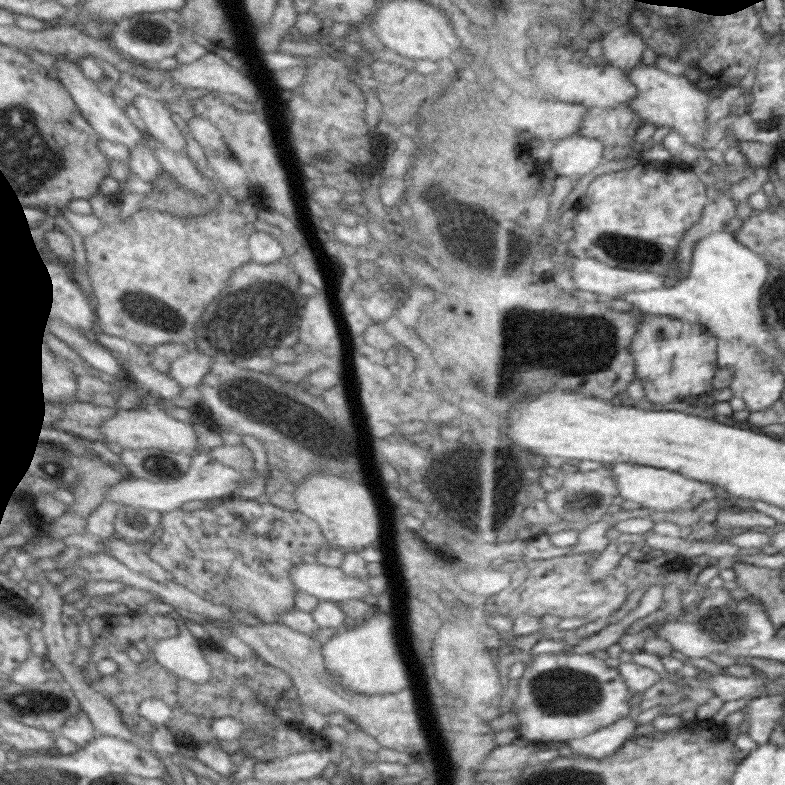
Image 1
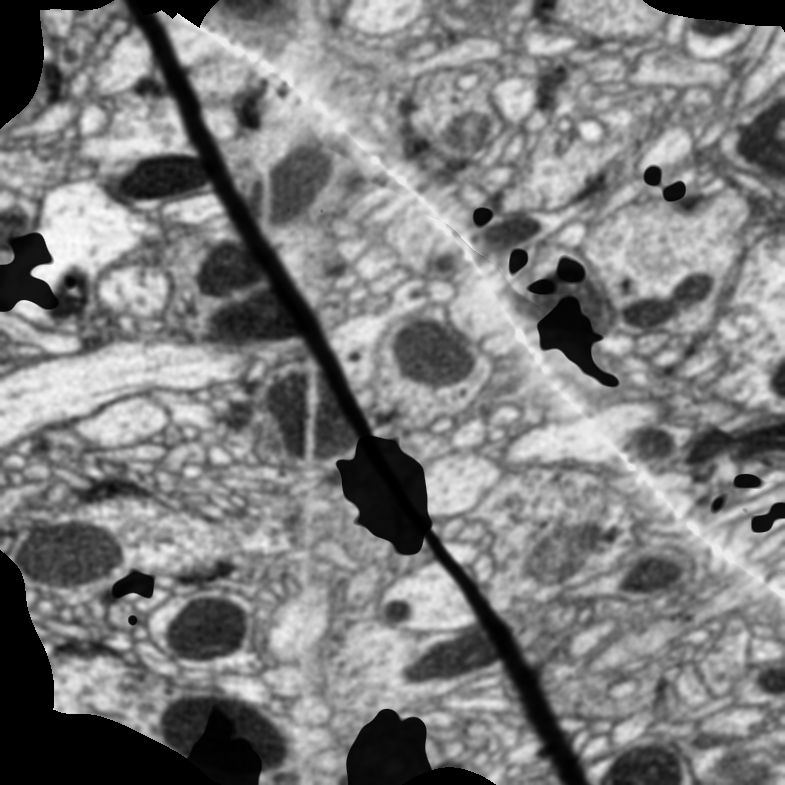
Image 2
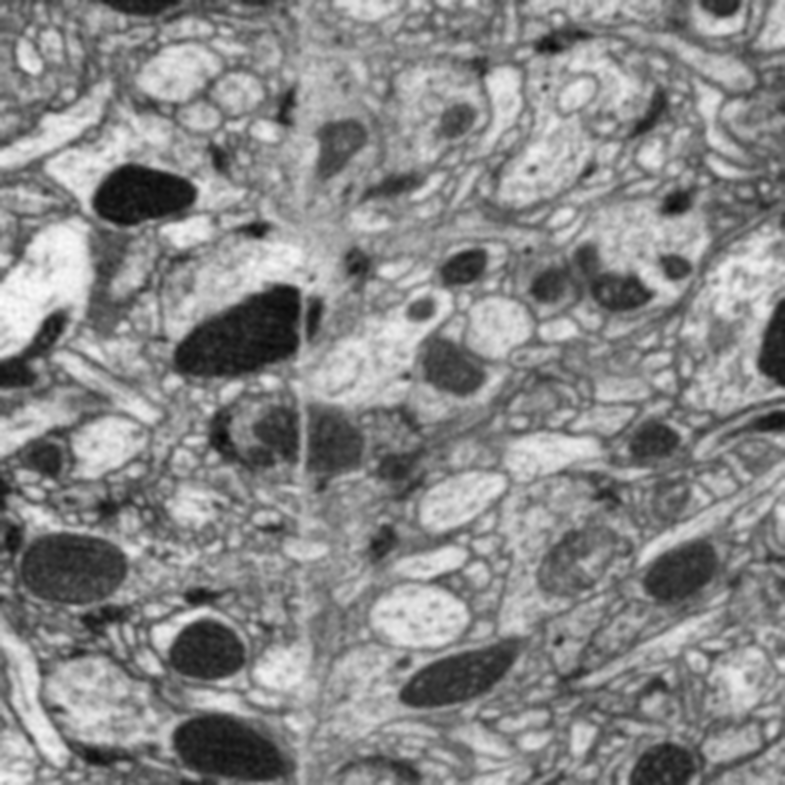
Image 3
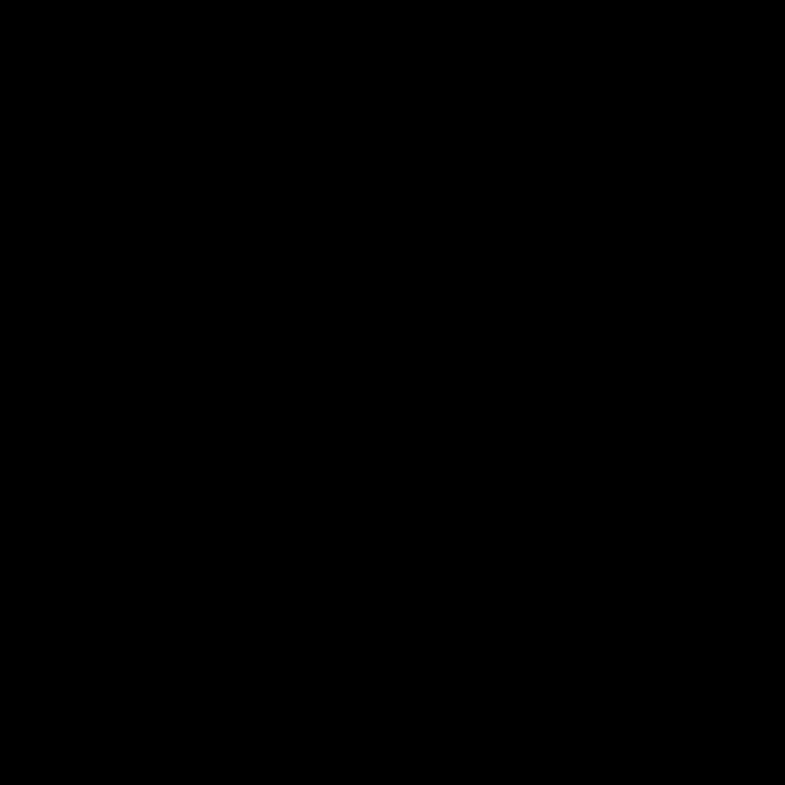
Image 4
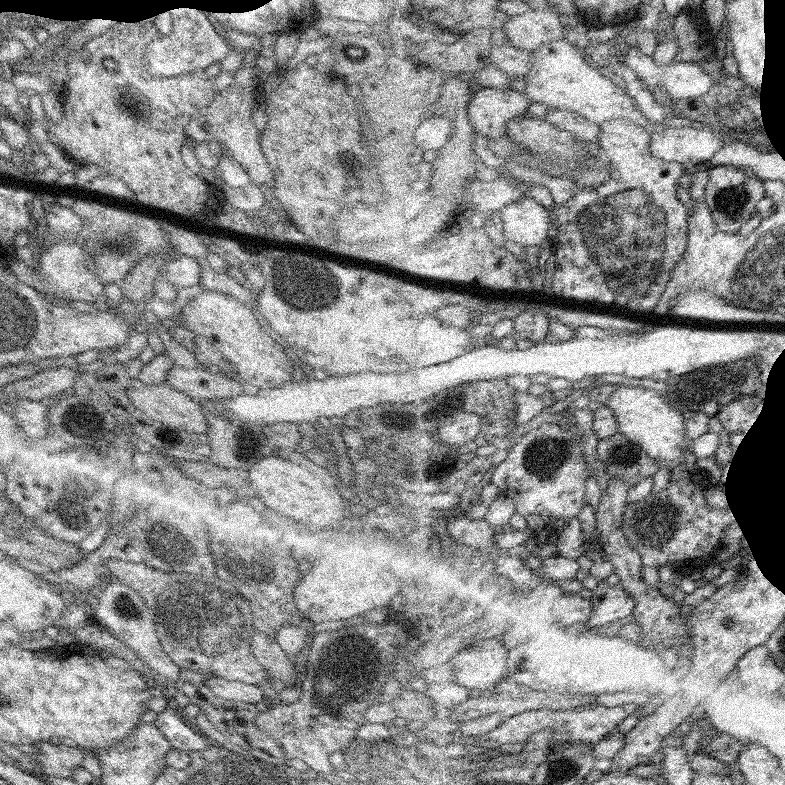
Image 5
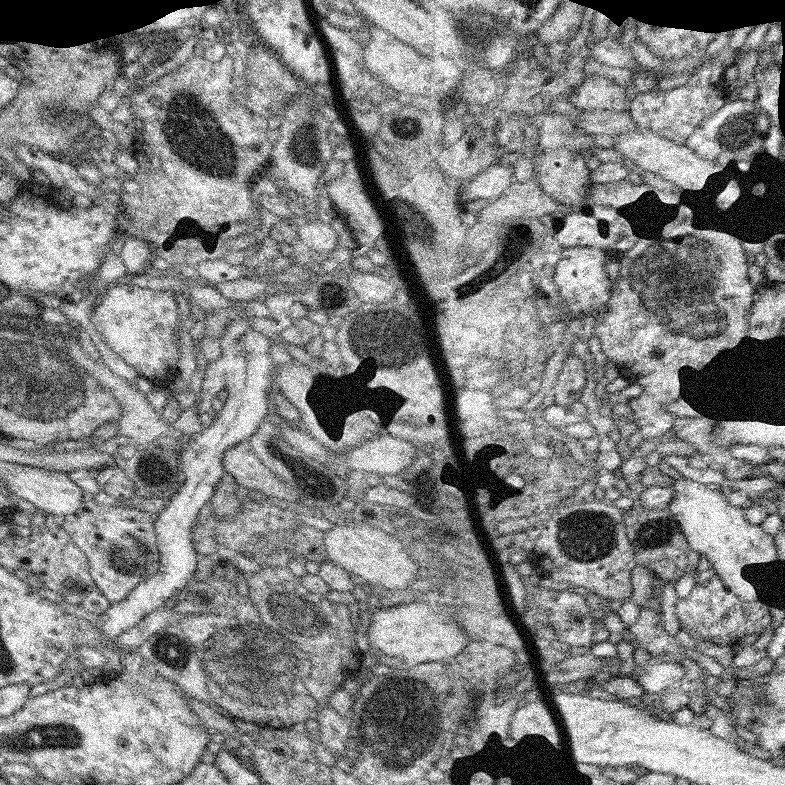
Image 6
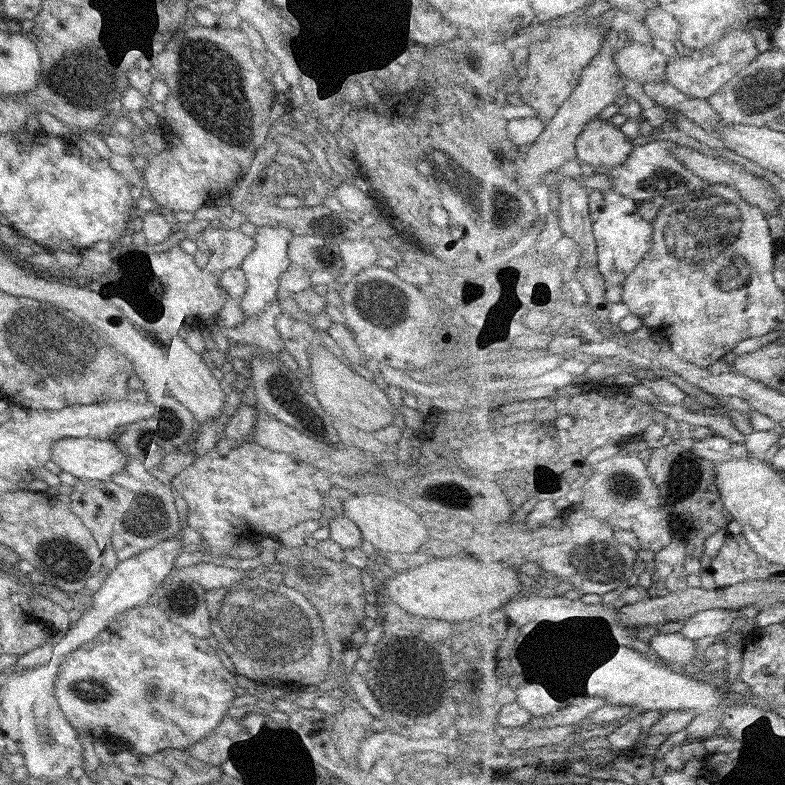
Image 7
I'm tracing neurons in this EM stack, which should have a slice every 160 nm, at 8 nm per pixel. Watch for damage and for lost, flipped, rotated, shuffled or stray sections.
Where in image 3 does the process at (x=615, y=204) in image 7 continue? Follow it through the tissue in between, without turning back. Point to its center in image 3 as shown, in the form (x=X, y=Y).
(x=187, y=233)

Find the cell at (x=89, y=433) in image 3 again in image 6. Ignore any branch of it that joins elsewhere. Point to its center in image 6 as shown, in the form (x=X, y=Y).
(x=746, y=558)

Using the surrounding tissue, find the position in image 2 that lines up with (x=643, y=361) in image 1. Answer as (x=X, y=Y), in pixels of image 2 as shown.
(x=167, y=288)

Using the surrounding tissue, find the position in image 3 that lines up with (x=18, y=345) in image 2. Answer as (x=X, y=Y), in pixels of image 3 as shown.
(x=21, y=361)

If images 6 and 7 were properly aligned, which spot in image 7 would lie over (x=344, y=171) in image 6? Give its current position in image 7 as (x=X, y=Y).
(x=358, y=116)

